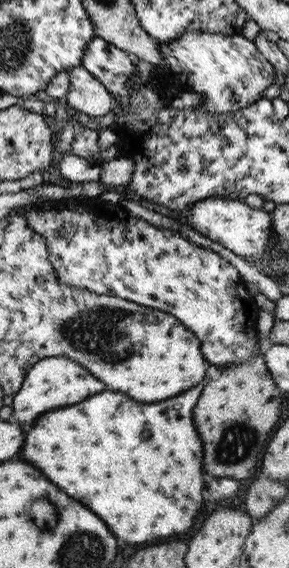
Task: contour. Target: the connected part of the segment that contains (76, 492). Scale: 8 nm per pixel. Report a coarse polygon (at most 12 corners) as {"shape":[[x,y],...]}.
{"shape":[[99,392],[21,456],[127,544],[193,528],[201,442],[181,396]]}

